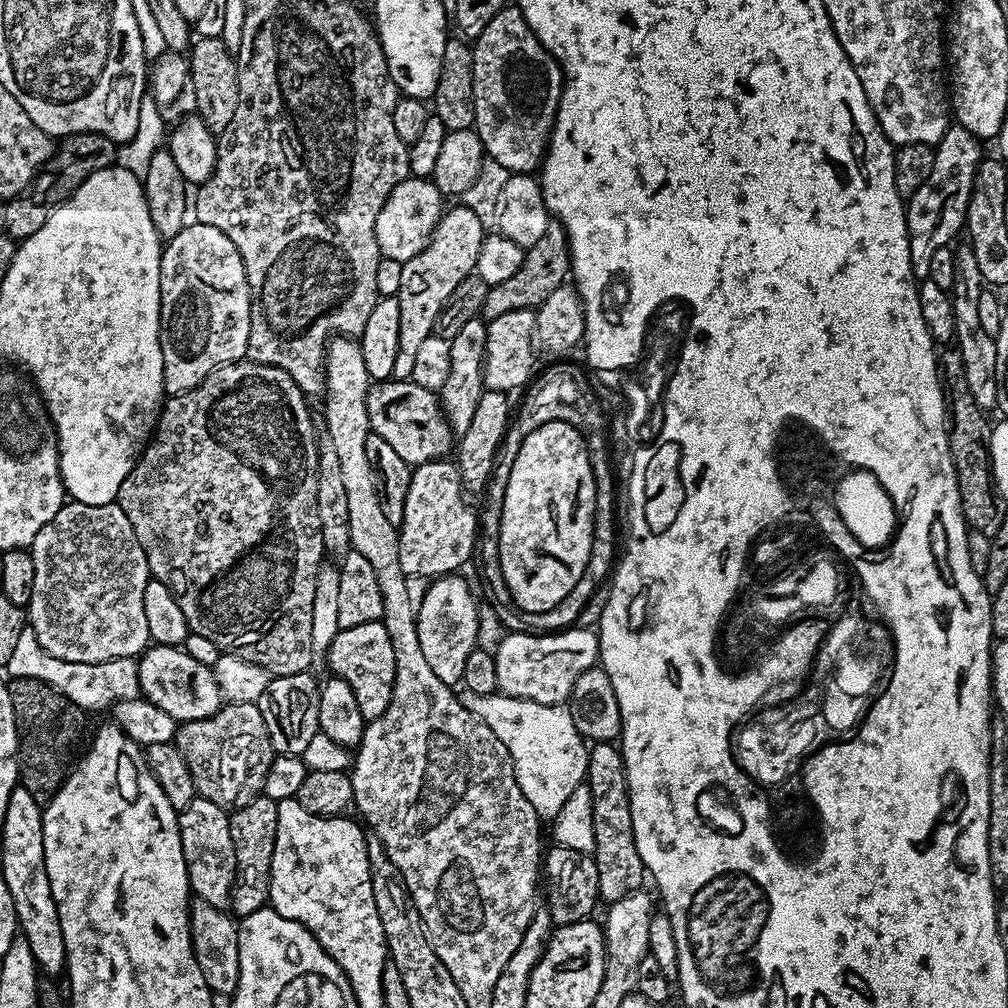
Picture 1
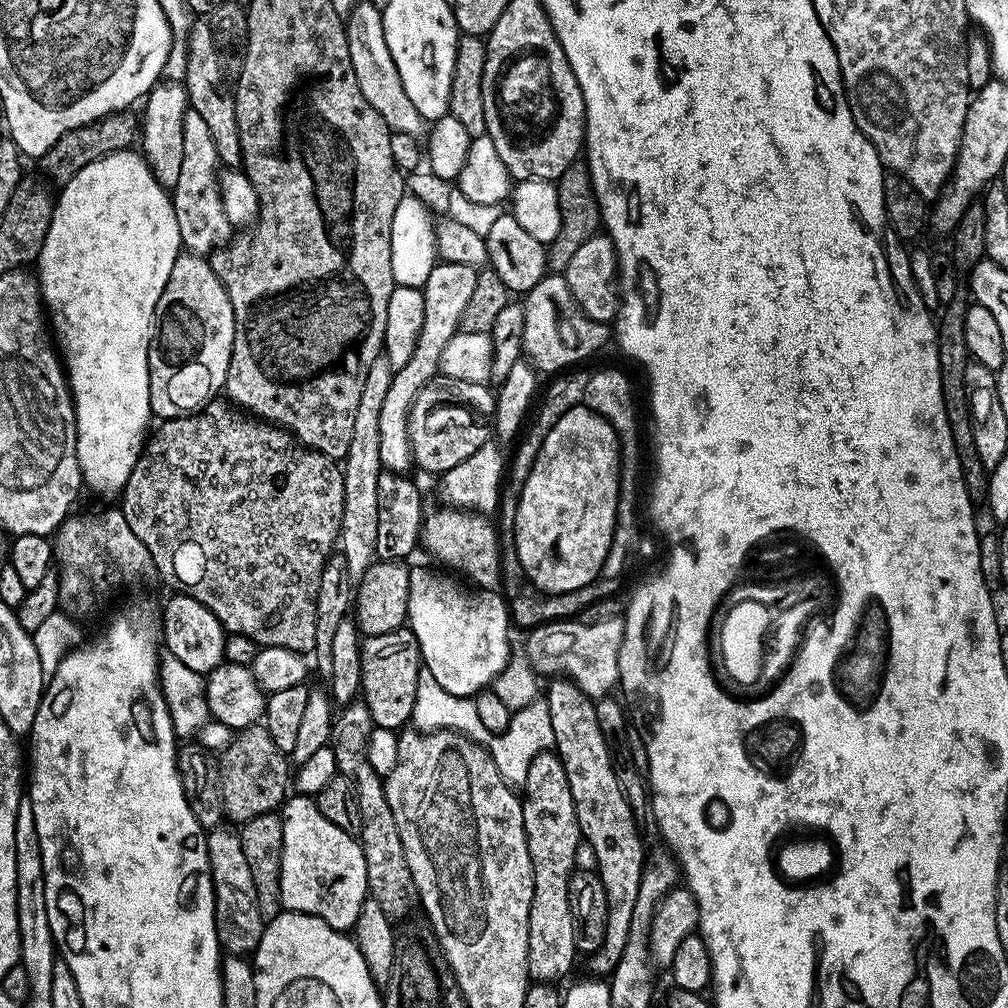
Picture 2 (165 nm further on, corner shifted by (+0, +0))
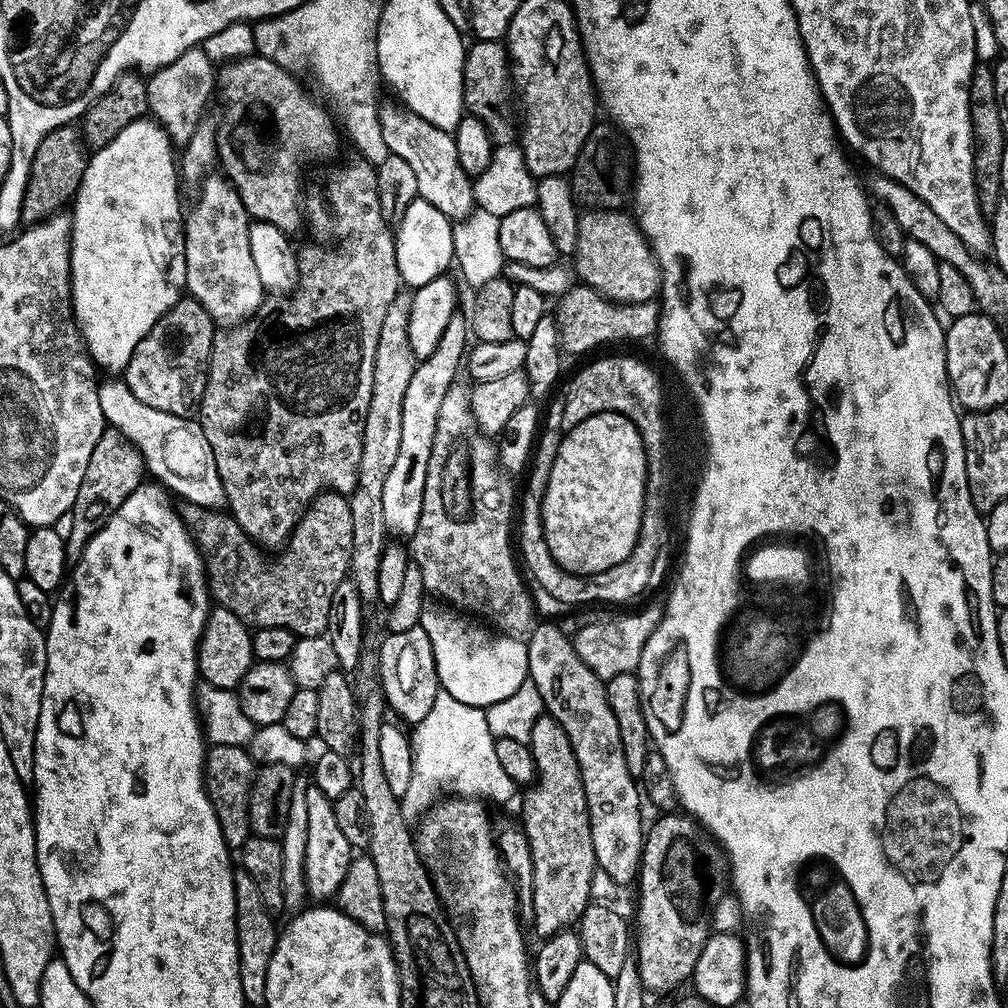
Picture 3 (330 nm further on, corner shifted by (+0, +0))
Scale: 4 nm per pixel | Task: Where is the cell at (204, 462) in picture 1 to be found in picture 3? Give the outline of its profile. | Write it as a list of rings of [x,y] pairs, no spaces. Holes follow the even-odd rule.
[[[327,491],[314,497],[308,511],[297,522],[287,544],[277,555],[281,556],[272,561],[263,560],[260,557],[261,549],[253,544],[248,535],[240,529],[238,522],[223,511],[199,508],[194,504],[184,504],[182,519],[192,534],[192,540],[200,552],[200,557],[204,560],[204,574],[208,577],[208,591],[211,599],[219,607],[230,610],[230,614],[238,614],[241,622],[253,629],[282,626],[298,638],[322,636],[328,632],[328,624],[332,621],[332,611],[330,610],[332,595],[349,575],[352,562],[354,522],[350,518],[347,495]]]

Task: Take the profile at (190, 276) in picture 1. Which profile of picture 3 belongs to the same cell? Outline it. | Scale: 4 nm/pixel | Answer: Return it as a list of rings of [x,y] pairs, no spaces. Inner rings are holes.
[[[181,298],[176,305],[166,310],[154,322],[154,326],[138,342],[130,362],[124,367],[122,379],[124,385],[138,398],[138,402],[146,402],[146,406],[154,406],[154,410],[166,410],[170,414],[187,416],[199,405],[200,395],[204,392],[204,384],[208,381],[208,359],[212,353],[214,325],[208,311],[197,300]]]

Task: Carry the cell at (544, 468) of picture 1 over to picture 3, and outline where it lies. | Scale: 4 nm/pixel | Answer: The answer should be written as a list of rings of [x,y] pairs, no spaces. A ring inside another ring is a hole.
[[[593,411],[563,433],[550,467],[540,515],[540,527],[546,544],[558,566],[575,575],[594,575],[617,565],[630,555],[639,540],[647,472],[647,451],[642,434],[635,428],[634,422],[622,413]]]

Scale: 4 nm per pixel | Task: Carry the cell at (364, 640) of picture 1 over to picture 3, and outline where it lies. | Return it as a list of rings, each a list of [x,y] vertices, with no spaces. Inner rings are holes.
[[[417,626],[401,632],[388,632],[380,643],[379,655],[380,684],[387,707],[396,711],[405,725],[415,726],[422,722],[422,718],[430,714],[430,706],[434,706],[438,691],[434,650],[430,638],[426,638],[426,630]]]

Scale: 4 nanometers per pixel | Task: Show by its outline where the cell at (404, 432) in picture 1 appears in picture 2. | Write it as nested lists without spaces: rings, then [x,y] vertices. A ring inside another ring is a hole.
[[[437,375],[431,379],[415,396],[411,412],[408,415],[408,433],[410,434],[413,463],[430,474],[440,476],[469,458],[484,443],[490,440],[490,429],[496,415],[496,397],[488,384],[475,384],[465,379]]]

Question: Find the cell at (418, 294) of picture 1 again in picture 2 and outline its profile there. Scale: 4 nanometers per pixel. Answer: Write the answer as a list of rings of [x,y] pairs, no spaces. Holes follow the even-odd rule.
[[[437,262],[430,270],[430,278],[426,278],[422,289],[426,302],[426,318],[422,318],[422,334],[418,334],[418,346],[414,346],[414,355],[410,362],[393,371],[390,390],[386,390],[386,399],[382,401],[382,415],[378,418],[381,469],[404,474],[409,471],[408,467],[413,467],[408,415],[415,396],[438,375],[446,342],[450,342],[450,338],[454,338],[454,334],[460,331],[462,310],[466,310],[466,301],[472,297],[476,273],[477,269],[470,266]]]

